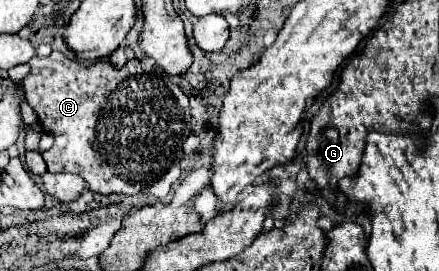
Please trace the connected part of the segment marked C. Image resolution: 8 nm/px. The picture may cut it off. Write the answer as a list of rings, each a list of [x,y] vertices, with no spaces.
[[[51,52],[47,58],[31,58],[29,66],[31,72],[21,82],[27,102],[35,110],[43,132],[55,138],[55,144],[43,152],[49,172],[79,174],[89,184],[89,190],[101,194],[139,194],[183,158],[181,144],[191,134],[189,98],[161,68],[145,70],[137,58],[129,60],[119,70],[107,60],[83,66],[61,52]]]

